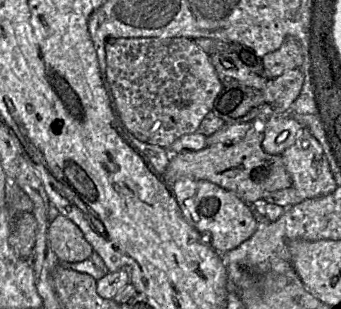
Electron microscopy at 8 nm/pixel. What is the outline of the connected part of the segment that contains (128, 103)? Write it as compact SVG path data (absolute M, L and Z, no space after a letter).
M109 38L105 44L106 78L119 116L126 127L142 142L168 148L175 140L196 133L201 121L212 110L213 102L223 85L210 56L195 42L175 38Z

